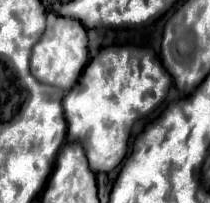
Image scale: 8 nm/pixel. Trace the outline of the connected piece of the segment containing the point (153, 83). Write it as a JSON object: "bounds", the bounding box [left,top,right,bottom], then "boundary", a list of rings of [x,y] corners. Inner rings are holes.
{"bounds":[63,44,171,172],"boundary":[[[133,44],[103,48],[93,58],[79,82],[63,98],[63,116],[69,142],[79,142],[91,170],[111,172],[127,156],[133,124],[153,112],[167,96],[171,76],[149,48]]]}

